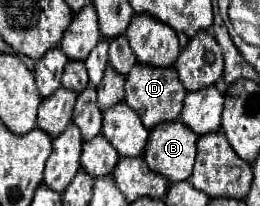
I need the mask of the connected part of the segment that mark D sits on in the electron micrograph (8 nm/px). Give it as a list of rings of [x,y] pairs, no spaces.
[[[137,63],[125,79],[125,103],[141,117],[147,129],[153,129],[165,121],[179,119],[185,95],[187,91],[183,91],[183,85],[179,83],[173,67],[147,67]]]

